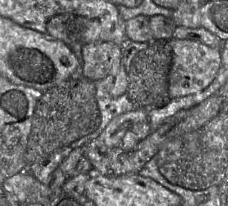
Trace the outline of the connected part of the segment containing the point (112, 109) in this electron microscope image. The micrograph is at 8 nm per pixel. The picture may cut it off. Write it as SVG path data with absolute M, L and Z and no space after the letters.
M96 85L95 97L100 112L100 125L95 132L82 138L89 138L89 141L97 140L114 117L138 109L129 100L127 93L113 98L102 85Z

